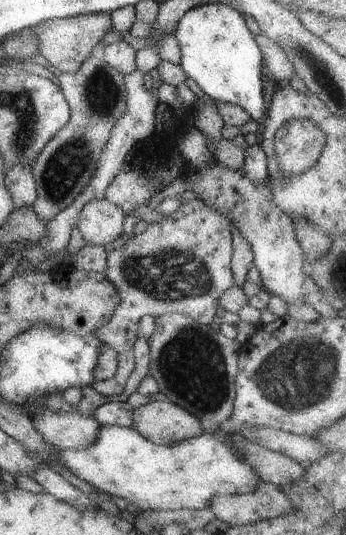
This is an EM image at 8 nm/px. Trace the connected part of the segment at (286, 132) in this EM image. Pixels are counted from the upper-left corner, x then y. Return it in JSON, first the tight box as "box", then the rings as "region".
{"box":[274,118,325,176],"region":[[[308,118],[284,122],[274,136],[274,152],[282,176],[302,174],[319,159],[325,147],[324,132]]]}

